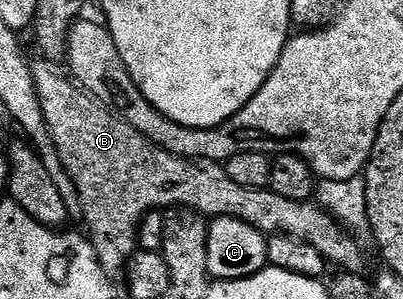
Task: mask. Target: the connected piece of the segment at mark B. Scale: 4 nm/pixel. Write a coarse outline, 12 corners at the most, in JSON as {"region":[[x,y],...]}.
{"region":[[57,62],[40,109],[106,274],[150,211],[240,219],[358,273],[362,247],[317,202],[244,189],[132,129]]}

